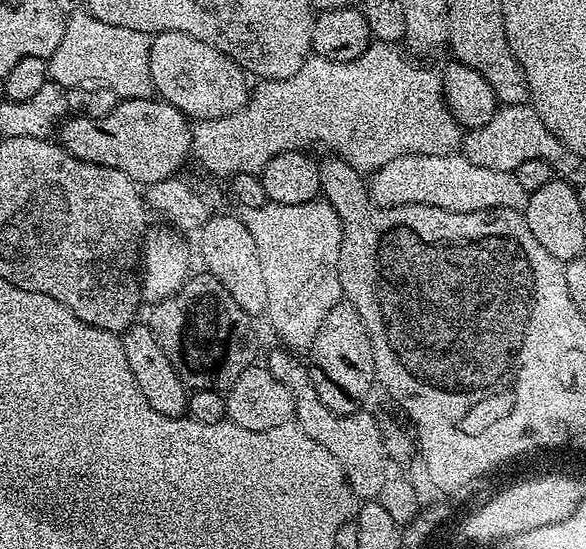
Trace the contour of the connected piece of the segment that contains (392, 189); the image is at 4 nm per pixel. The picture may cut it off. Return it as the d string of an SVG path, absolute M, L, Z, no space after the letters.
M458 152L447 155L405 155L385 163L385 167L374 170L369 181L369 196L376 205L432 205L454 213L472 213L482 209L527 208L529 194L521 187L514 173L489 171L489 167L477 167Z

